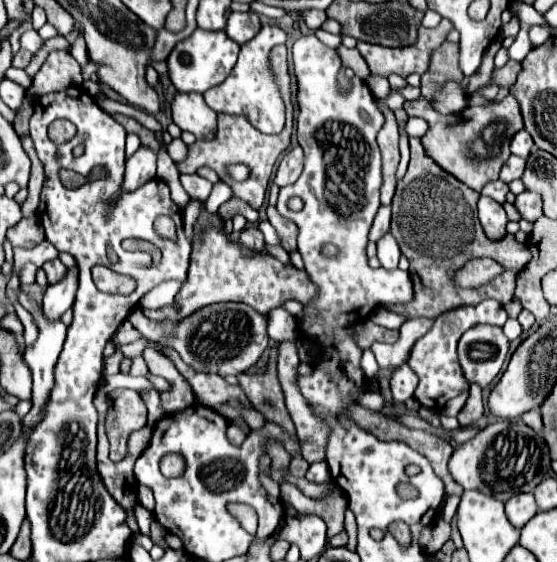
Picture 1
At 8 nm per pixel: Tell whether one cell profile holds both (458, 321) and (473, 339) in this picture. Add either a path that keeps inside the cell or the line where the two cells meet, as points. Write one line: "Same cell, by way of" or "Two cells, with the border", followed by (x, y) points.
Two cells, with the border (470, 384), (463, 375), (458, 358), (459, 339), (461, 339), (463, 333), (466, 333), (475, 325), (487, 324), (502, 327)

